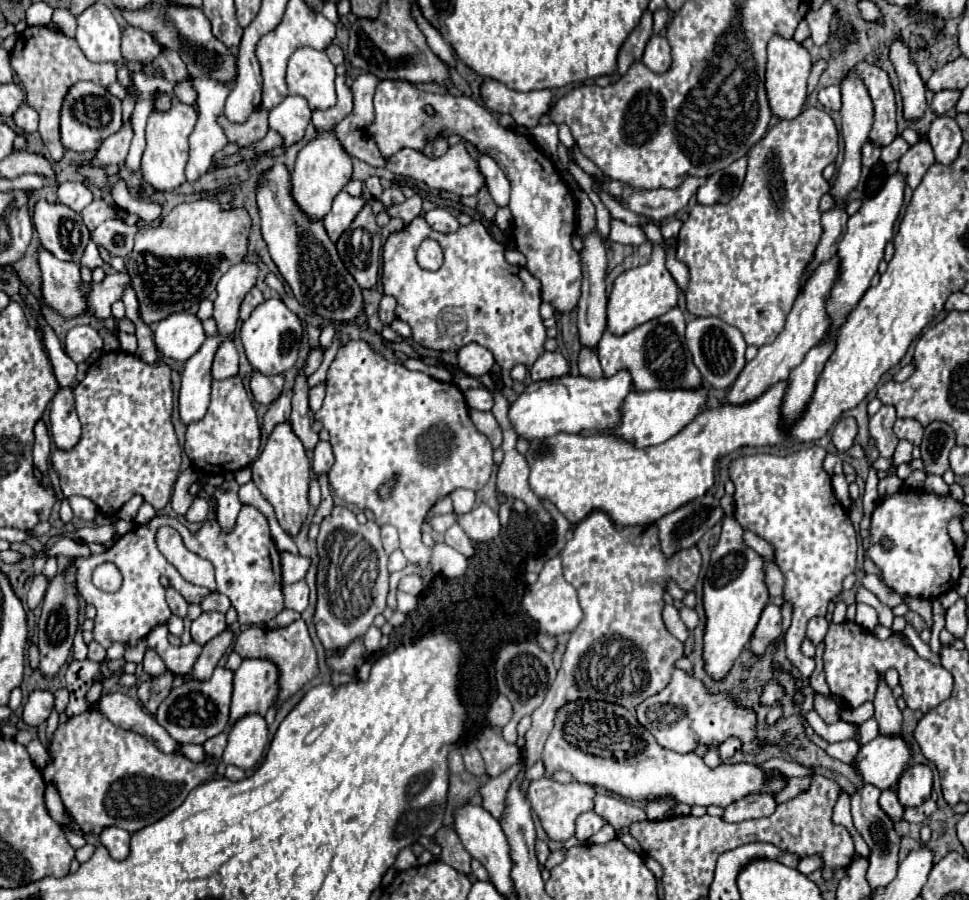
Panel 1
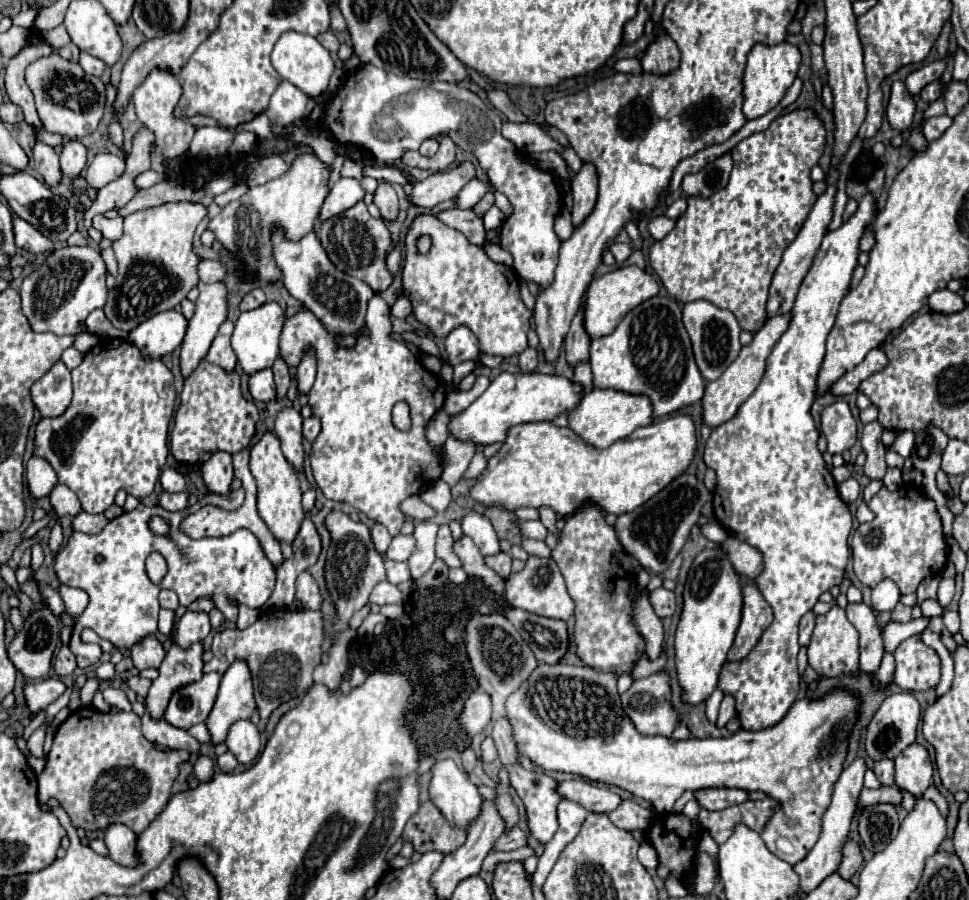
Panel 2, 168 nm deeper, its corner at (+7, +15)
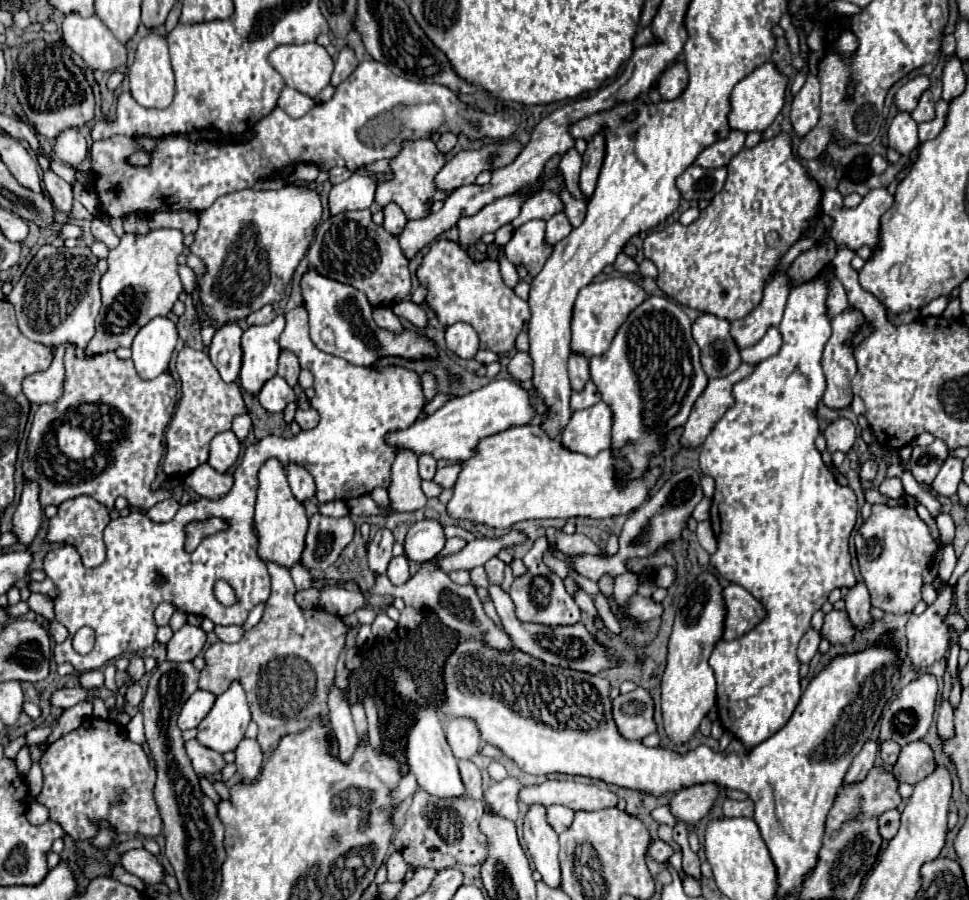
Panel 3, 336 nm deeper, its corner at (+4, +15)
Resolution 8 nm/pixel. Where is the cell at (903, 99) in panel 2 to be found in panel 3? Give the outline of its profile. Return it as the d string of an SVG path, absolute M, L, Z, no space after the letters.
M898 112L888 128L888 146L900 154L910 154L918 142L918 124L908 112Z

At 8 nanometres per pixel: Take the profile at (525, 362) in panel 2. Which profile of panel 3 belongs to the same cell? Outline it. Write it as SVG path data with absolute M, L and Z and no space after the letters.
M516 352L516 356L508 364L508 372L516 382L524 382L532 378L532 358L528 352Z

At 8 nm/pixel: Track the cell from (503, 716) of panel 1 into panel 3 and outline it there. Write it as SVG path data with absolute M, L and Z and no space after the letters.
M454 718L446 730L448 744L456 758L472 758L480 748L480 730L472 718Z

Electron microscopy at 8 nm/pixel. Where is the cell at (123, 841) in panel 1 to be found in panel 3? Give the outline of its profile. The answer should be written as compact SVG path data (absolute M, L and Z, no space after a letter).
M132 848L120 856L122 866L130 872L142 878L146 884L158 884L162 882L164 868L158 864L154 854L150 854L146 848Z

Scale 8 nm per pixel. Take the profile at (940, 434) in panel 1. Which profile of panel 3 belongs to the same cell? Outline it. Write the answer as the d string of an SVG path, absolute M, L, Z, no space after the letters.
M934 440L928 446L912 446L912 456L910 456L910 464L912 464L912 476L918 482L926 482L932 484L932 480L936 478L938 470L942 468L944 460L948 456L948 446L944 444L944 440Z

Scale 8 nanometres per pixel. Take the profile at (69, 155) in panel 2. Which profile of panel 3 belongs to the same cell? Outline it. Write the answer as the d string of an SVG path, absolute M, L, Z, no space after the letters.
M64 130L54 144L54 156L62 162L70 164L72 168L78 168L86 158L90 150L86 144L86 138L78 130Z

